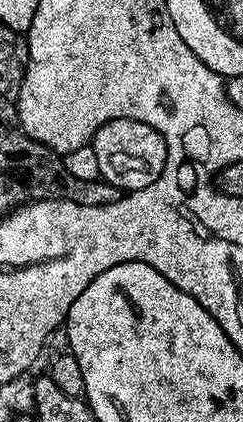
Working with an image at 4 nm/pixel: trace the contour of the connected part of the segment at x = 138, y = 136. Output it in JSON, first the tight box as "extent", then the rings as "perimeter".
{"extent":[89,120,167,192],"perimeter":[[[109,120],[101,124],[101,128],[97,128],[89,144],[97,156],[100,179],[113,184],[120,192],[149,188],[149,184],[153,184],[157,176],[161,176],[167,163],[167,145],[161,132],[157,132],[157,128],[149,124],[141,124],[141,120]]]}

